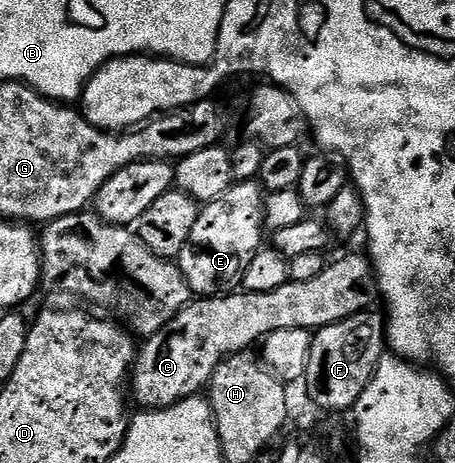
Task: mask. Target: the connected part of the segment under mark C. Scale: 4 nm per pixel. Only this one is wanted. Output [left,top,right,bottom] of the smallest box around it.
[132,253,376,410]

